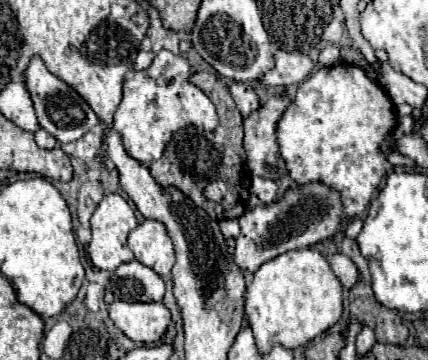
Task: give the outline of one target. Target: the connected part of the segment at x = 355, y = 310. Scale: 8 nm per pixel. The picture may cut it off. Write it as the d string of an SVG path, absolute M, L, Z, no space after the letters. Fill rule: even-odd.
M344 238L340 252L350 256L358 270L360 270L360 282L350 290L350 314L352 318L360 318L366 326L372 326L376 332L378 342L386 344L404 344L408 338L408 328L402 324L400 316L382 306L374 292L372 292L372 276L368 270L368 260L360 254L360 248L354 238Z

